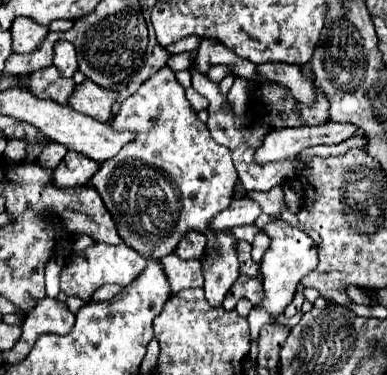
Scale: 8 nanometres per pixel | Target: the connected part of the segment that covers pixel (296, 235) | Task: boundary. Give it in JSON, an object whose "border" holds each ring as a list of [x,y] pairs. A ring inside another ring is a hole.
{"border":[[[273,220],[263,228],[263,232],[269,236],[271,246],[265,252],[263,262],[261,262],[261,280],[263,280],[263,286],[265,286],[265,300],[259,306],[255,306],[249,314],[251,342],[257,340],[257,334],[259,334],[261,326],[275,322],[275,316],[281,314],[285,310],[285,306],[293,300],[293,294],[299,288],[299,280],[303,276],[307,276],[317,266],[317,246],[299,228],[293,228],[285,220]]]}

